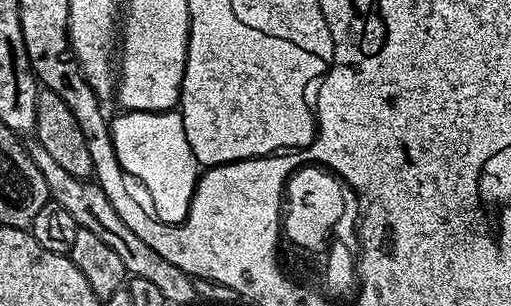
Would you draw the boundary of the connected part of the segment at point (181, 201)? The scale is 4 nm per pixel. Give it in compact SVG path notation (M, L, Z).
M171 108L161 112L123 111L118 114L109 121L109 134L119 166L123 168L127 177L134 180L136 178L146 188L150 198L150 209L156 218L163 223L183 225L188 219L193 192L196 190L196 183L199 182L200 165L193 155L189 141L186 140L185 125L182 123L180 112Z

